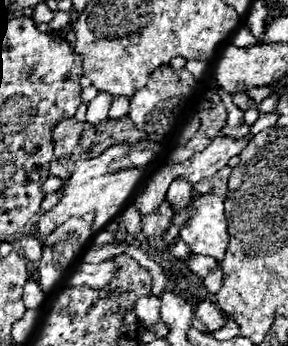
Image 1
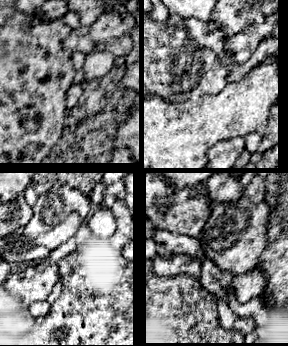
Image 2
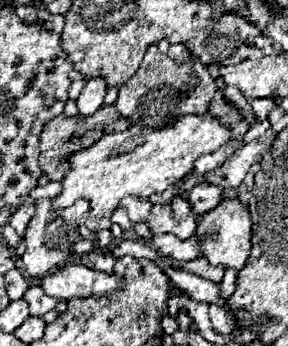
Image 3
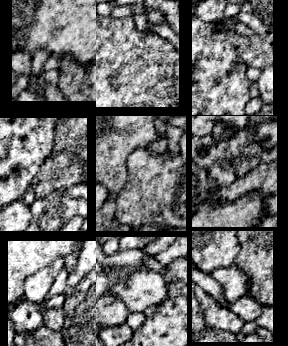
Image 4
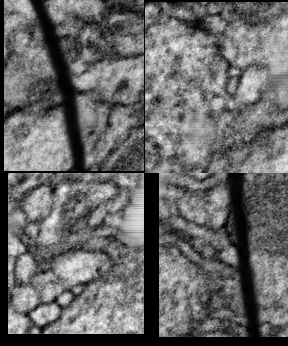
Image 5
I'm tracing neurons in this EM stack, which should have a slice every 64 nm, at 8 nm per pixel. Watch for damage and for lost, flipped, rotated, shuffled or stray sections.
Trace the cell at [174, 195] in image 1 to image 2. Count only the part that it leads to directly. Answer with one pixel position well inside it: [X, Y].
[225, 188]

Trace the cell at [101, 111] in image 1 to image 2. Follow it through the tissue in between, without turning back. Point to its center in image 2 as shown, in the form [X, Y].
[98, 63]

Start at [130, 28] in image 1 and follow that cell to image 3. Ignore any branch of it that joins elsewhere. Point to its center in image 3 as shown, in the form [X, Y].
[112, 28]

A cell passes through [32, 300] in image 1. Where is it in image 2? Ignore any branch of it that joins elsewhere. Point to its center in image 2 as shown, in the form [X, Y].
[2, 272]

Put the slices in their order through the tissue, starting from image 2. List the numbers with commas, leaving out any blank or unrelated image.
2, 4, 5, 3, 1

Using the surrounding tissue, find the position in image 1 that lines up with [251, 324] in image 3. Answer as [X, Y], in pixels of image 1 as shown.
[245, 319]

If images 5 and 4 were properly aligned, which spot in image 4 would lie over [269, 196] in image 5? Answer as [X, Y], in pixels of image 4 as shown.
[87, 326]

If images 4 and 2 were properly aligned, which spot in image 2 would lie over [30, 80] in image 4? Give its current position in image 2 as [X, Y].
[100, 202]

